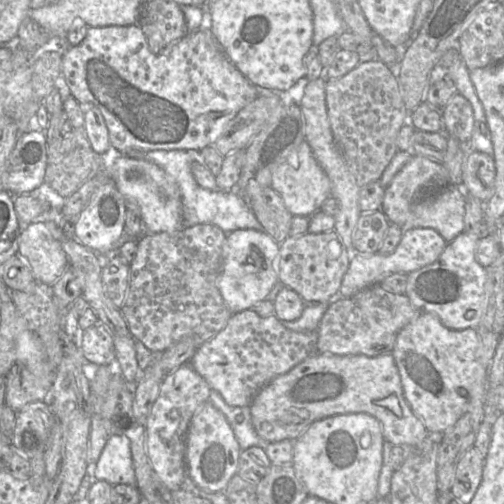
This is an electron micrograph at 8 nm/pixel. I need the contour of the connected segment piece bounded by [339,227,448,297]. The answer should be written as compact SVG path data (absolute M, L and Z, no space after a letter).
M413 227L403 229L400 243L395 251L388 255L380 253L357 253L351 256L348 270L346 271L339 294L341 297L351 297L374 285L379 285L386 277L394 273L408 274L434 263L442 254L448 243L432 228Z

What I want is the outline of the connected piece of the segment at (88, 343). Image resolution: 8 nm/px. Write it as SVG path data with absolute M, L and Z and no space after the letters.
M101 322L82 331L80 350L86 362L96 366L115 363L114 335Z

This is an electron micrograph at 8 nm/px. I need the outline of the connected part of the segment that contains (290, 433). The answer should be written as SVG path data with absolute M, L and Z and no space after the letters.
M317 353L261 388L249 405L253 426L263 443L295 441L314 422L341 414L365 413L376 418L385 441L394 446L414 446L430 434L407 403L392 354L378 357Z

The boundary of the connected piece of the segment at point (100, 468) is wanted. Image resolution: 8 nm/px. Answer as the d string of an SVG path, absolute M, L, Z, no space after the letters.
M110 435L96 462L95 477L111 485L136 485L130 439L125 435Z

